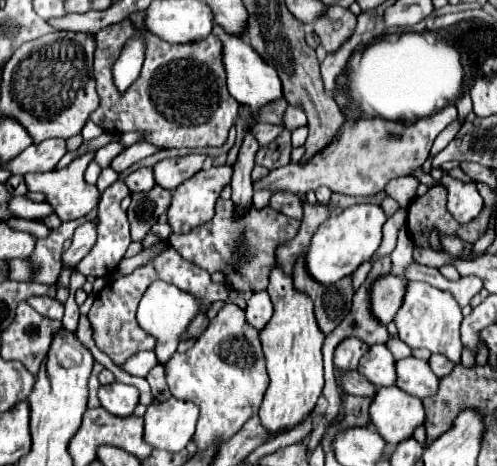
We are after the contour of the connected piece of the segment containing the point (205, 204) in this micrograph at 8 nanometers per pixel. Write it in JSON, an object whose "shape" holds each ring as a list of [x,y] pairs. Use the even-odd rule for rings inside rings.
{"shape":[[[212,165],[208,169],[198,171],[190,179],[186,179],[184,183],[180,183],[172,191],[172,203],[168,207],[168,225],[172,227],[172,233],[188,233],[204,223],[208,223],[214,217],[214,203],[216,203],[220,191],[224,189],[224,185],[230,183],[230,179],[232,179],[230,165],[222,165],[222,167]]]}

